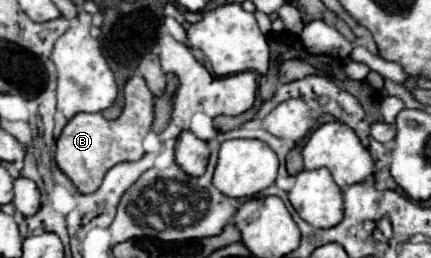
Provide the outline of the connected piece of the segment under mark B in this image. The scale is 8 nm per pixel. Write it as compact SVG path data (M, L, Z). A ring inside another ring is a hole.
M134 75L124 87L124 99L126 105L118 119L108 121L102 117L102 113L78 113L62 129L60 141L56 141L56 165L70 177L80 193L94 193L100 187L104 173L116 163L138 161L144 155L142 141L152 127L154 97L148 91L144 79L140 75Z

